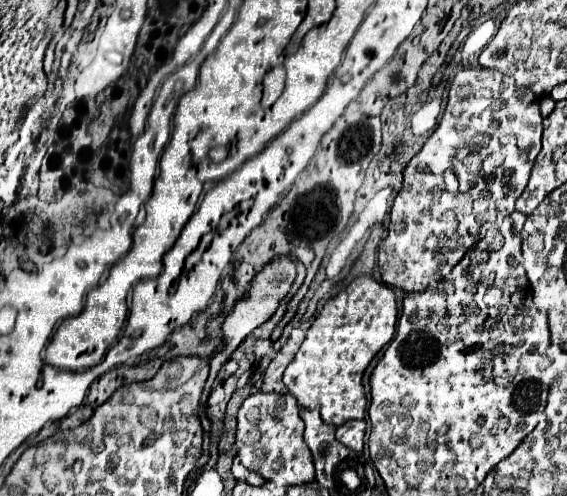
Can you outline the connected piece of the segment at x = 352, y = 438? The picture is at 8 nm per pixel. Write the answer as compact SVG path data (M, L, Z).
M351 420L351 422L337 428L335 438L343 446L347 446L347 448L351 448L355 452L361 452L363 450L363 440L365 440L365 430L367 430L365 420Z

